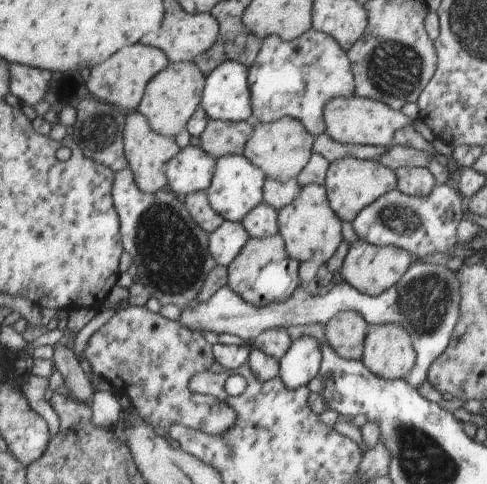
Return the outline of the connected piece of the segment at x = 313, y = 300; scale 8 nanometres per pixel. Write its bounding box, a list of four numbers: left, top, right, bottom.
[177,262,458,388]

